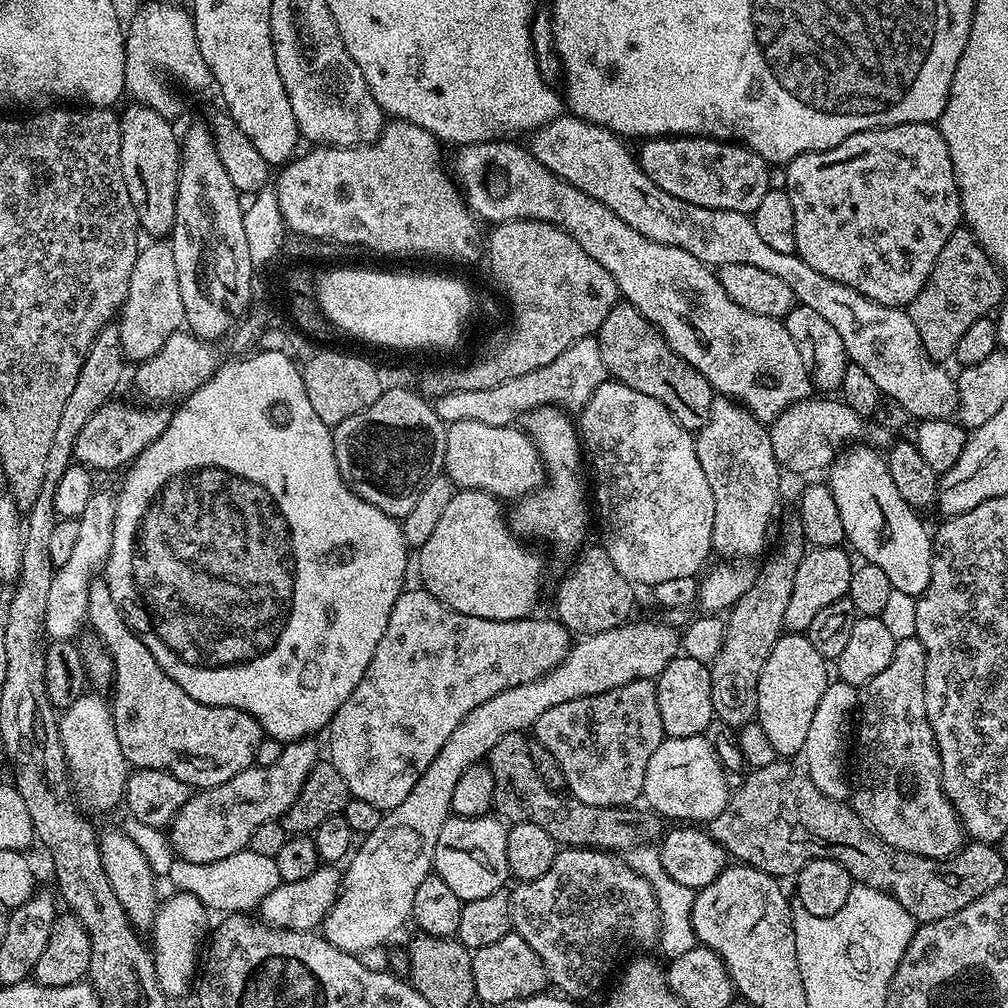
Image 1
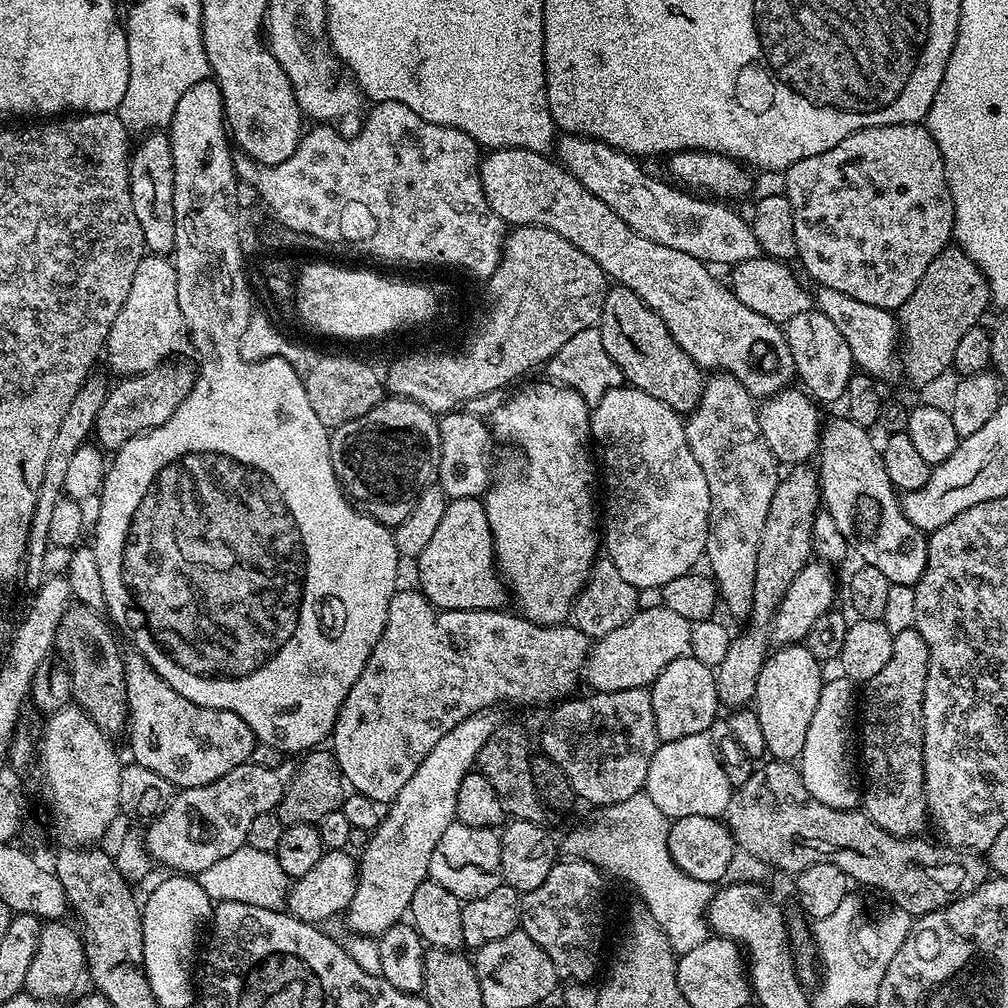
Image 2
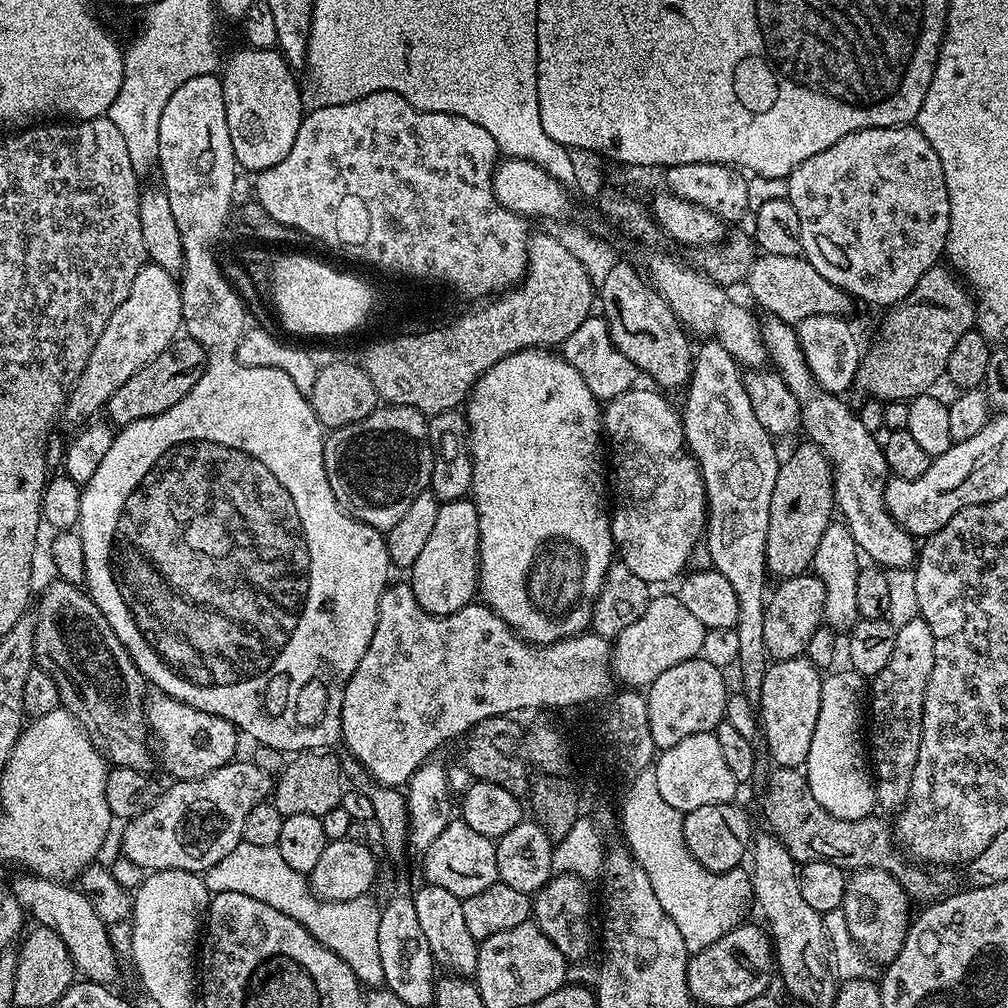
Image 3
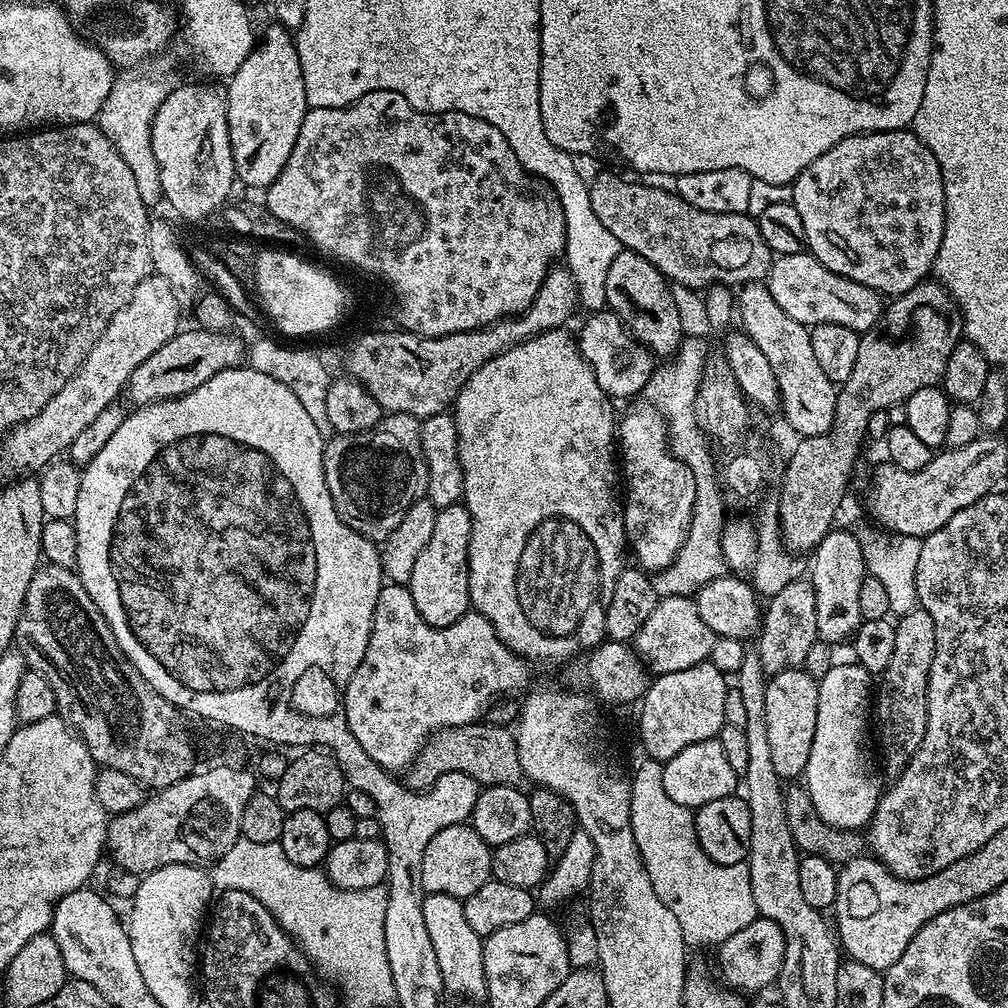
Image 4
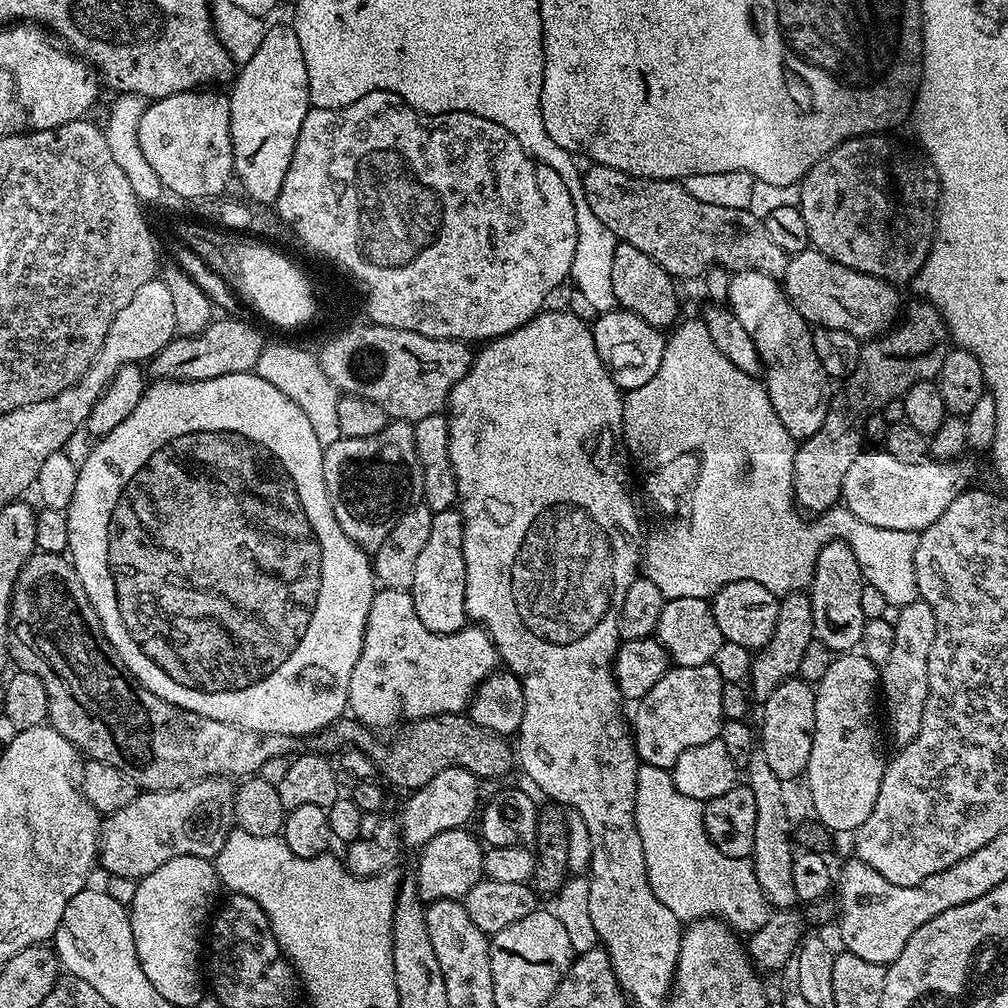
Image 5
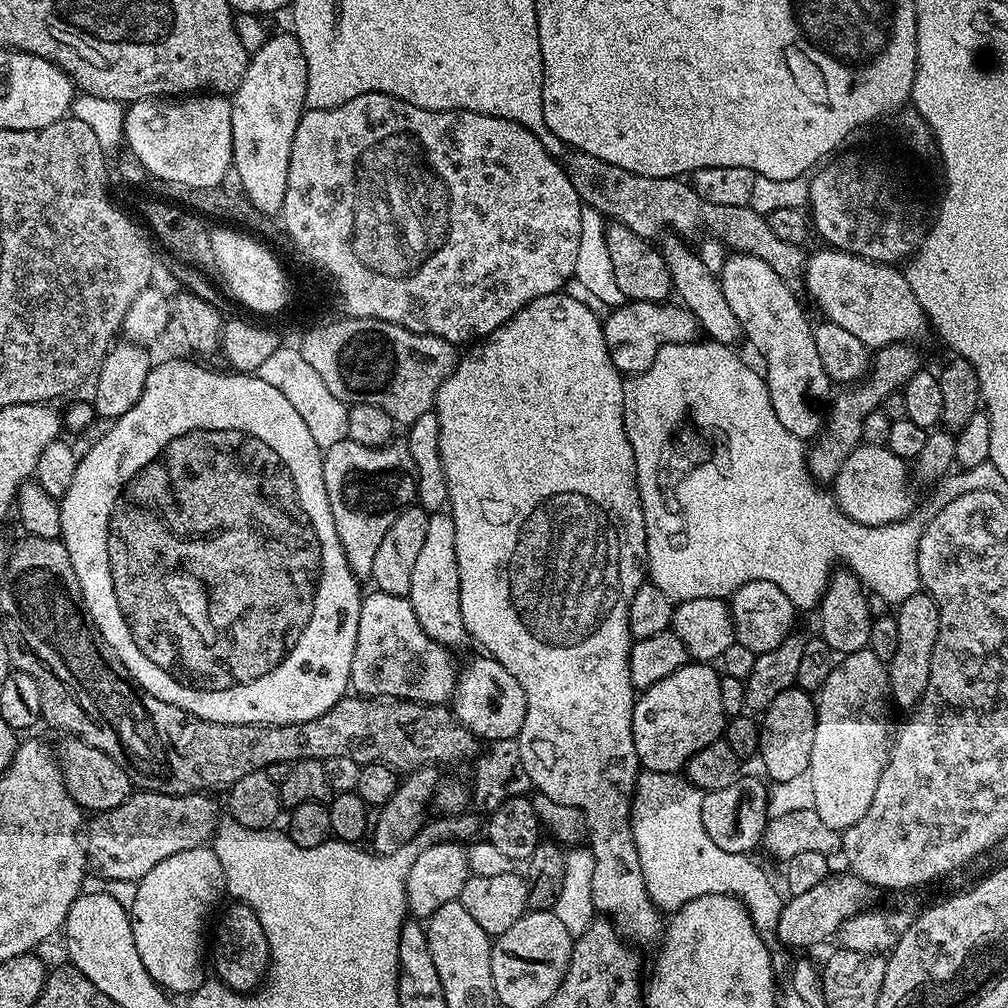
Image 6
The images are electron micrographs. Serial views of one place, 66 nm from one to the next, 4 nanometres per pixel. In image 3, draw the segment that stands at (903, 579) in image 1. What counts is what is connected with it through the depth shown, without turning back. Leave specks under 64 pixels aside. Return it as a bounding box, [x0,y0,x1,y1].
[760,316,918,570]

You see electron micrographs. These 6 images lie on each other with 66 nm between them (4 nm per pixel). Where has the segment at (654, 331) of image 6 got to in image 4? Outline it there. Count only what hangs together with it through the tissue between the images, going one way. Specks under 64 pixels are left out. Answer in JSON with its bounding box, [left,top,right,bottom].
[578,310,654,401]

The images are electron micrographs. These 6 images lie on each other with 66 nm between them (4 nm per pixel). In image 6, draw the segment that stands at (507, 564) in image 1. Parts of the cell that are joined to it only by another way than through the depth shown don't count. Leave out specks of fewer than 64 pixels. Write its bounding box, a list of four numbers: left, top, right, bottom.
[407,511,466,650]

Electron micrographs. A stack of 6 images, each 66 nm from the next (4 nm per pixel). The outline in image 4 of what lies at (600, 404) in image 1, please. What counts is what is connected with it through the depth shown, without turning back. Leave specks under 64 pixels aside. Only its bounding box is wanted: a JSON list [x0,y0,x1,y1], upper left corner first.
[618,402,696,574]

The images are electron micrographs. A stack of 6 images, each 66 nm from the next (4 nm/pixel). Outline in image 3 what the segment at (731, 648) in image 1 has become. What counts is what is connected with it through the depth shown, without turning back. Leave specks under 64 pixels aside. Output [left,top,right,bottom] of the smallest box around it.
[764,442,836,580]

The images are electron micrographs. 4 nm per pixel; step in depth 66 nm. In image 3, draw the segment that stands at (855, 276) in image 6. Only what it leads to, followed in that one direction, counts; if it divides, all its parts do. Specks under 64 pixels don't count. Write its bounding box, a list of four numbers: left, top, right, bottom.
[746,255,854,326]

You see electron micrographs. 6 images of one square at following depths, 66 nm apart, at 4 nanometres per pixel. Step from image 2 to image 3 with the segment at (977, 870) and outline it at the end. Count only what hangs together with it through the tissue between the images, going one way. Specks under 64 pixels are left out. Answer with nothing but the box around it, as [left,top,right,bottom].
[764,767,941,902]

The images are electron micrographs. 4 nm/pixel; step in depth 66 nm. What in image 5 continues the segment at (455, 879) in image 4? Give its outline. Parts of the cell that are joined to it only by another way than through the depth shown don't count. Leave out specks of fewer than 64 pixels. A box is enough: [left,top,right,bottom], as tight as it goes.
[414,827,485,902]

